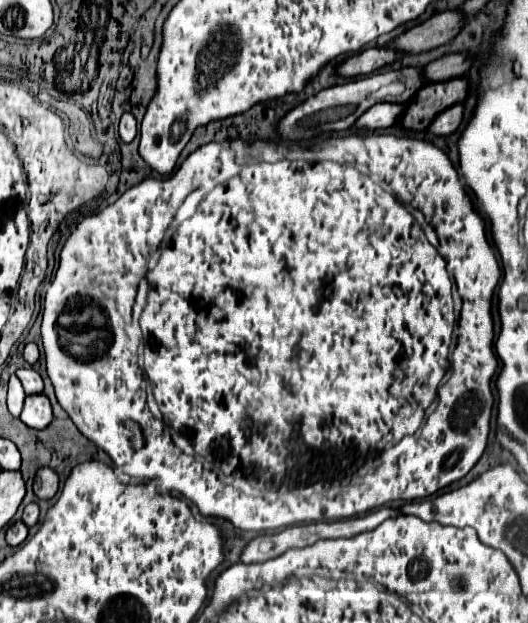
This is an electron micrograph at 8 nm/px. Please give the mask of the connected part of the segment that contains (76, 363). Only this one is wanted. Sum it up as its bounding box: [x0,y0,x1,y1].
[41,132,501,532]

